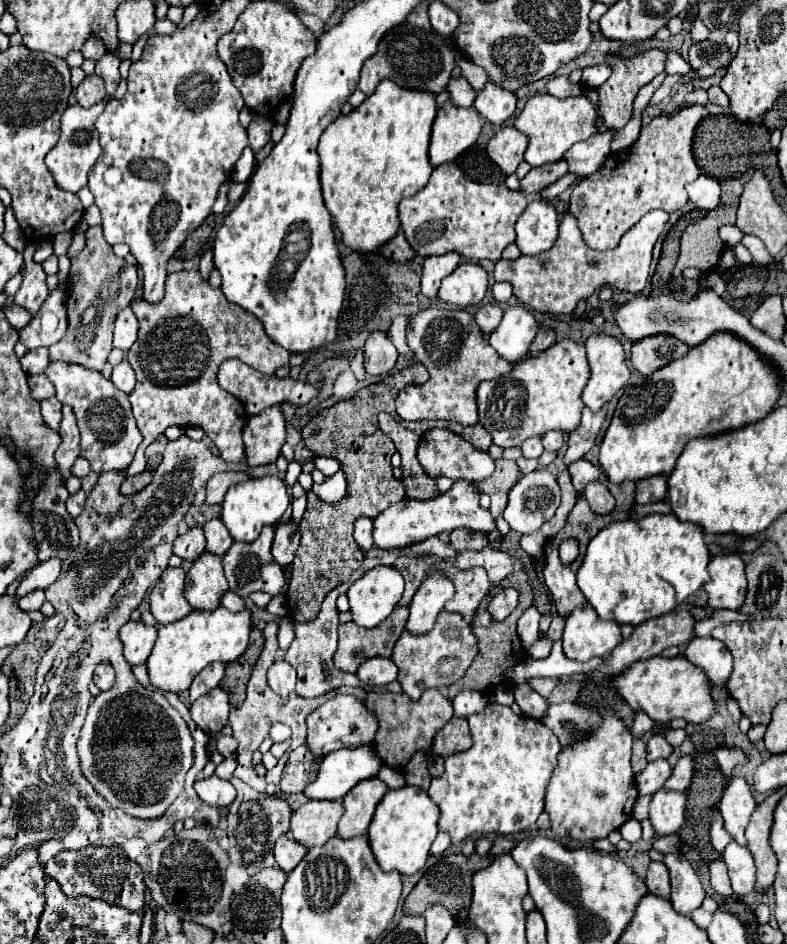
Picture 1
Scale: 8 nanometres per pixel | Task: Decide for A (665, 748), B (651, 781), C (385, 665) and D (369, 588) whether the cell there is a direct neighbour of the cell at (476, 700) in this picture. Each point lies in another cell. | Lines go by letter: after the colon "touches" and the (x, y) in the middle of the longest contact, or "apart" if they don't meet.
A: apart
B: apart
C: apart
D: apart

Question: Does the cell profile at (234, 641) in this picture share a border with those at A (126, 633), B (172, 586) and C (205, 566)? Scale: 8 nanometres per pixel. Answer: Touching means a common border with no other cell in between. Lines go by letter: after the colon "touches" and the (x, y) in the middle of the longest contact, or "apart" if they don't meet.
A: touches (153, 645)
B: touches (175, 620)
C: touches (207, 610)

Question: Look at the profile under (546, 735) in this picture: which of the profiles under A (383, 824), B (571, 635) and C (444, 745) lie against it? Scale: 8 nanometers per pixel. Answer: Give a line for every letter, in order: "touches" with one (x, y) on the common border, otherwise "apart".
A: touches (437, 808)
B: apart
C: touches (471, 740)

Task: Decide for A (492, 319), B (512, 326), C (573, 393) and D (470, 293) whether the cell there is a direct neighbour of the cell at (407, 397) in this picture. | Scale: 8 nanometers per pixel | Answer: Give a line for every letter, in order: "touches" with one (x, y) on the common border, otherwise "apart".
A: touches (479, 327)
B: touches (497, 352)
C: touches (481, 383)
D: touches (454, 306)

